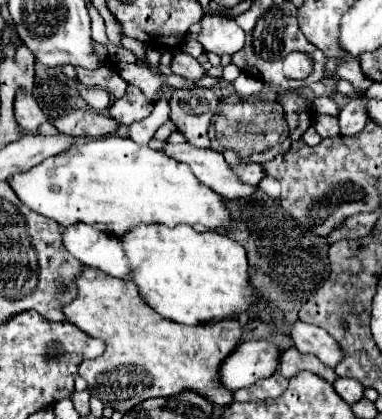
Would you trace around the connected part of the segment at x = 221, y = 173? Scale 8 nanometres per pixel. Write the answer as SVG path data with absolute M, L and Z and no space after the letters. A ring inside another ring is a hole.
M167 143L165 153L177 157L177 161L185 161L201 183L209 185L213 191L227 199L247 199L257 191L257 187L243 183L227 165L223 155L213 149L197 149L189 143Z

